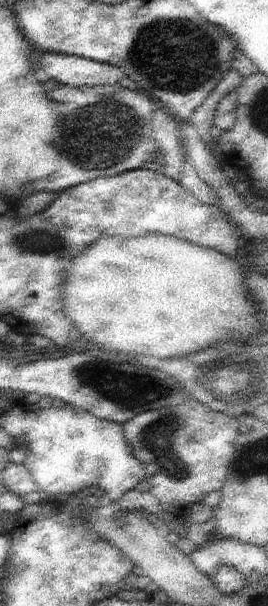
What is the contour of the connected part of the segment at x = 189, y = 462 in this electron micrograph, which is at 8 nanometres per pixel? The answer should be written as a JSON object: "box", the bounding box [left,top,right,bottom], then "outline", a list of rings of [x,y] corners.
{"box":[123,400,244,518],"outline":[[[201,400],[148,410],[123,423],[124,434],[146,468],[149,492],[158,498],[166,512],[188,518],[192,506],[201,498],[226,484],[230,464],[236,454],[237,440],[244,424],[237,417],[213,411]]]}

